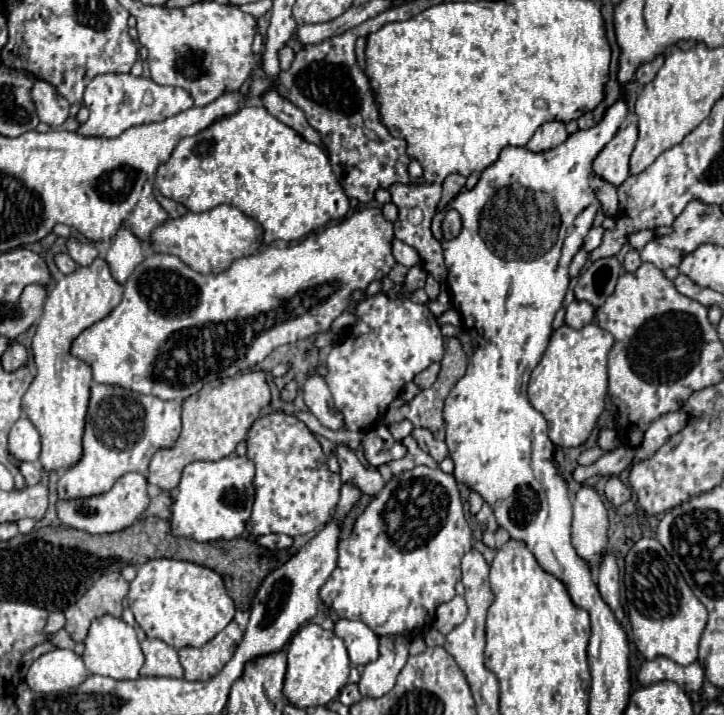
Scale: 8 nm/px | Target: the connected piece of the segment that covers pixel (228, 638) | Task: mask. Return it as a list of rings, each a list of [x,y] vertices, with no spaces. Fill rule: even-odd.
[[[232,620],[218,636],[214,636],[208,644],[202,648],[180,648],[180,664],[184,666],[184,678],[186,680],[208,680],[216,676],[224,664],[232,658],[236,646],[242,642],[244,632],[238,628],[238,624]]]

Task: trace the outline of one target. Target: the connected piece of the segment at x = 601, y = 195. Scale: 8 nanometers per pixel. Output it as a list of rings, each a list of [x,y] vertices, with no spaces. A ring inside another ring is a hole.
[[[604,182],[598,192],[596,192],[596,198],[604,210],[606,216],[616,216],[618,212],[618,194],[616,194],[616,186],[612,186],[610,182]]]

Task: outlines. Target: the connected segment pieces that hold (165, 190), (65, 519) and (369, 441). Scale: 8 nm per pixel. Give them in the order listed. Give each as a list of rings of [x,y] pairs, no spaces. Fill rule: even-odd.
[[[242,106],[238,112],[216,120],[198,134],[182,138],[174,146],[170,160],[158,168],[156,188],[162,196],[182,202],[190,212],[206,212],[206,208],[230,204],[250,218],[256,216],[264,228],[264,244],[274,240],[300,240],[330,220],[342,220],[348,212],[348,196],[332,172],[326,152],[320,146],[306,142],[296,130],[282,124],[264,106]]]
[[[128,472],[124,474],[110,492],[92,496],[92,498],[78,498],[78,500],[60,500],[58,502],[58,518],[62,520],[64,526],[68,528],[78,528],[86,530],[90,534],[106,534],[106,532],[120,532],[142,516],[142,512],[148,508],[150,498],[146,492],[146,478],[138,472]]]
[[[376,426],[370,429],[364,435],[361,446],[368,464],[374,468],[380,468],[406,454],[406,446],[394,440],[386,426]]]

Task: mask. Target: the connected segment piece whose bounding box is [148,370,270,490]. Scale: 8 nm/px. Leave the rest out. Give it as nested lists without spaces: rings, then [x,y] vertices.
[[[256,370],[256,372],[244,372],[240,376],[234,378],[218,378],[216,382],[208,382],[202,386],[202,390],[198,390],[196,394],[188,396],[182,404],[182,432],[176,440],[176,444],[168,450],[158,450],[150,462],[150,476],[148,482],[162,488],[162,490],[174,490],[180,482],[182,476],[182,468],[190,462],[196,460],[220,460],[224,456],[230,456],[234,452],[234,448],[246,438],[248,428],[252,426],[252,422],[260,416],[262,408],[268,406],[270,402],[270,388],[266,382],[266,372]]]

